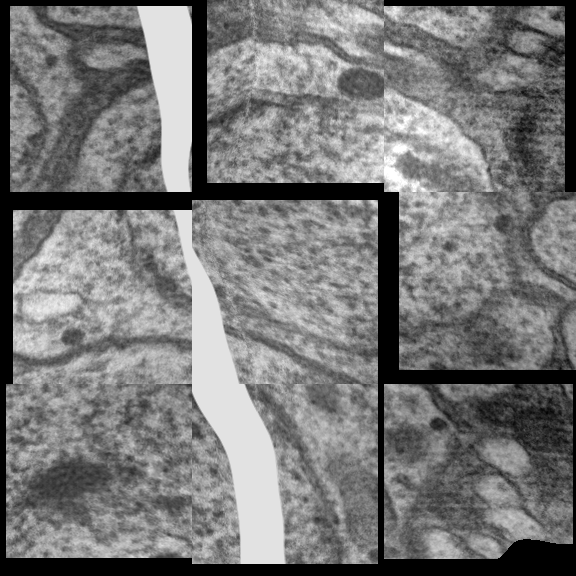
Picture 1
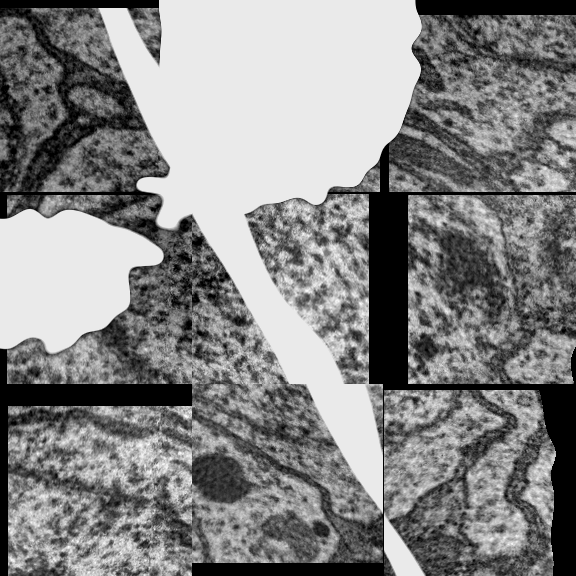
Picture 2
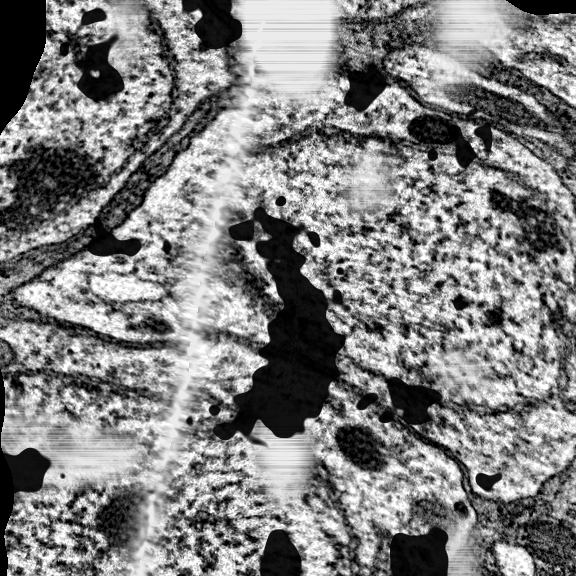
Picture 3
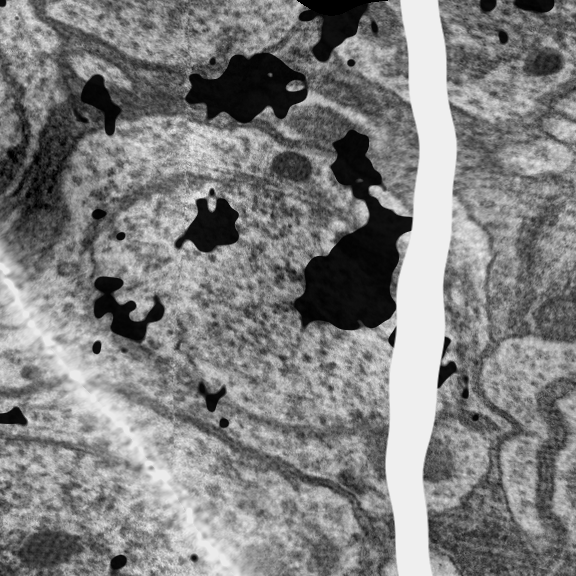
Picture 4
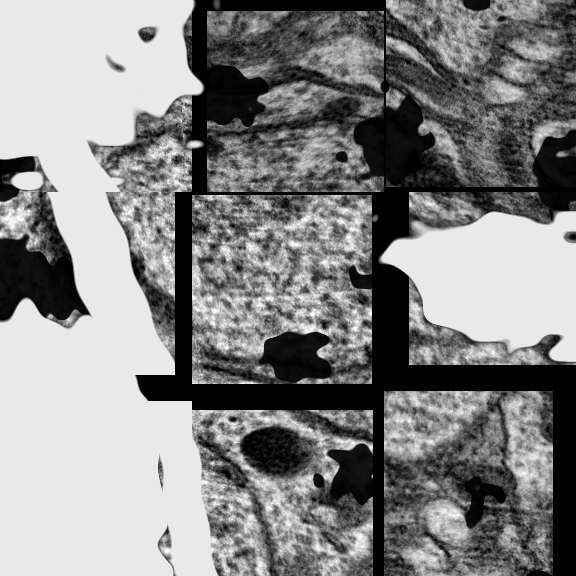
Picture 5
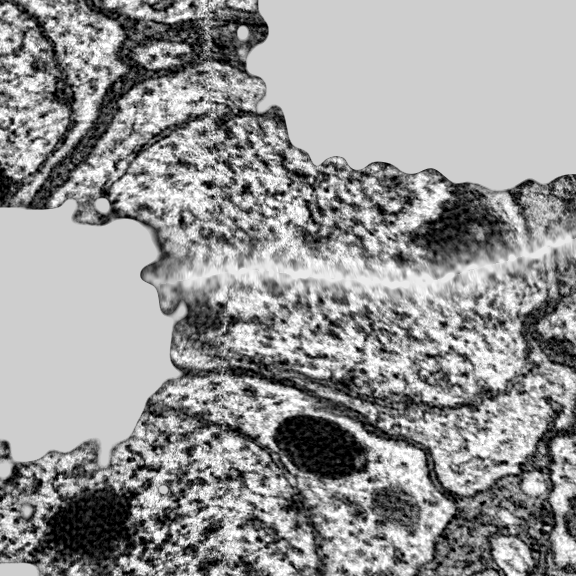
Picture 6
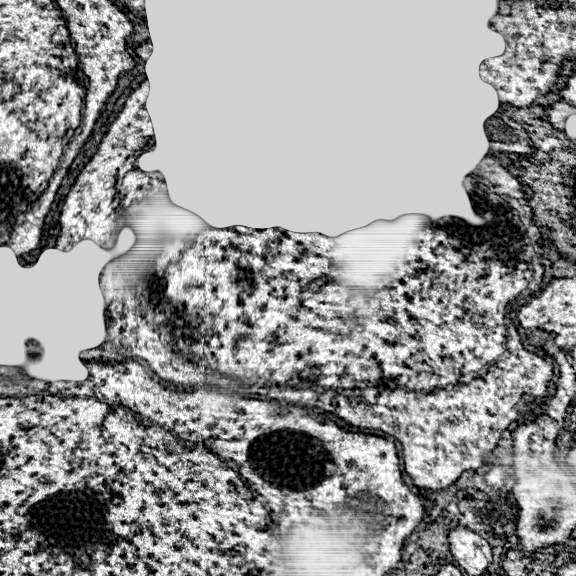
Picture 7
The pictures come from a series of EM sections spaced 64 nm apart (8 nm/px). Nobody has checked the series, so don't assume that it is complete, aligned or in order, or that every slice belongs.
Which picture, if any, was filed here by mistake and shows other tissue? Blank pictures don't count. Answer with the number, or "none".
none

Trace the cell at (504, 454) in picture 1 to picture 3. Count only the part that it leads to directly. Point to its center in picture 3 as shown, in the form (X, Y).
(517, 564)

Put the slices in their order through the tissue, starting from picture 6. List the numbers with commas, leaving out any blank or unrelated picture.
6, 7, 5, 2, 3, 1, 4

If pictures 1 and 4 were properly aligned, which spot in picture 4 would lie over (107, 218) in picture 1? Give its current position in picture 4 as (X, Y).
(69, 248)

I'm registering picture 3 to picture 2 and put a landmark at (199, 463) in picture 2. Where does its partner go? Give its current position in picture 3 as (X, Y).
(342, 430)

